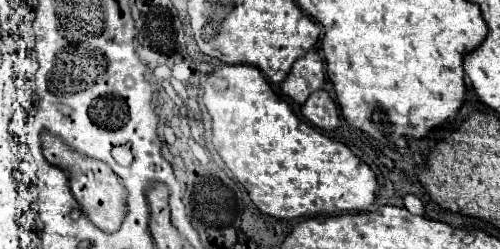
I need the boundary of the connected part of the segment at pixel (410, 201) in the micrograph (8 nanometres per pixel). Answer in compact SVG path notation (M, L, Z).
M406 194L406 196L404 196L404 206L406 206L412 214L424 214L424 204L422 204L420 198L414 196L414 194Z

